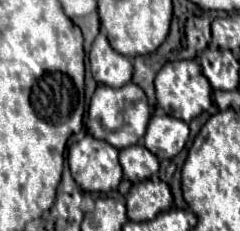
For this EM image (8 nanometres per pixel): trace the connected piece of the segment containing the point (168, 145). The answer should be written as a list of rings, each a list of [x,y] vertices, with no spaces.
[[[163,114],[153,116],[149,120],[143,144],[159,158],[173,158],[185,148],[187,140],[189,140],[189,126],[183,120]]]

